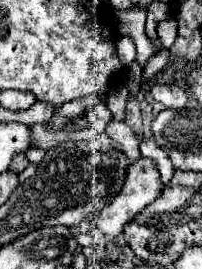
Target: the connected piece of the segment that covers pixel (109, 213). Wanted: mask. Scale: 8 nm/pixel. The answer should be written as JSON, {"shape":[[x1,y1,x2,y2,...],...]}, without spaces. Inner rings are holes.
{"shape":[[140,156,134,164,130,164,130,172,126,172,126,184,118,196,98,214,100,230,108,236,120,234,126,222,130,222,144,206,162,196,162,186,164,184,154,160]]}

